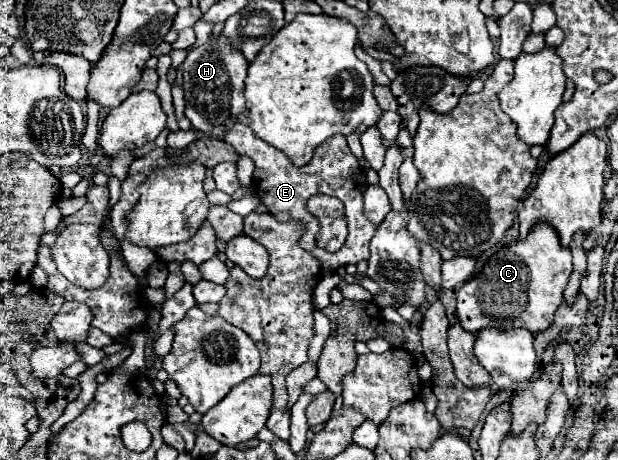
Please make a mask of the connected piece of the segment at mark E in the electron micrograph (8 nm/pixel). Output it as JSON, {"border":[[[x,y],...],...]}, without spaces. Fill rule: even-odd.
{"border":[[[239,122],[227,132],[225,142],[231,144],[239,154],[247,154],[255,162],[255,172],[253,172],[255,192],[263,200],[263,204],[267,204],[271,214],[279,222],[287,222],[293,218],[293,220],[301,220],[307,224],[305,234],[299,242],[305,250],[313,252],[319,258],[323,268],[337,270],[339,266],[357,264],[359,260],[369,258],[369,240],[373,238],[377,226],[371,224],[363,216],[363,192],[367,188],[367,182],[365,182],[363,168],[359,166],[357,158],[351,154],[349,146],[347,146],[345,136],[331,136],[327,142],[323,142],[323,146],[317,148],[317,152],[313,154],[313,158],[305,166],[295,166],[289,160],[289,156],[279,152],[277,148],[273,148],[265,140],[259,140],[259,136],[255,136],[255,132],[251,132],[251,128],[247,128],[245,124],[239,124]],[[315,194],[335,196],[345,204],[345,218],[349,222],[349,236],[347,236],[345,244],[341,246],[341,250],[337,250],[337,252],[327,252],[317,246],[317,234],[319,234],[321,226],[319,226],[317,216],[313,216],[307,210],[307,200]]]}

